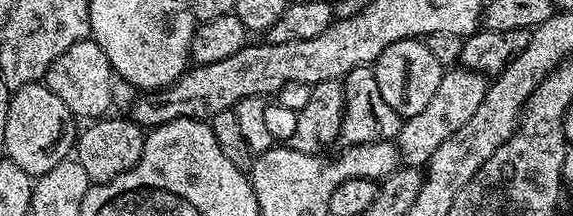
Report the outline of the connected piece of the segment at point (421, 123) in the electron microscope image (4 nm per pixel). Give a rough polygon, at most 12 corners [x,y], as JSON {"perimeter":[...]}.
{"perimeter":[[446,70],[427,109],[402,122],[400,162],[424,168],[471,121],[486,76]]}

